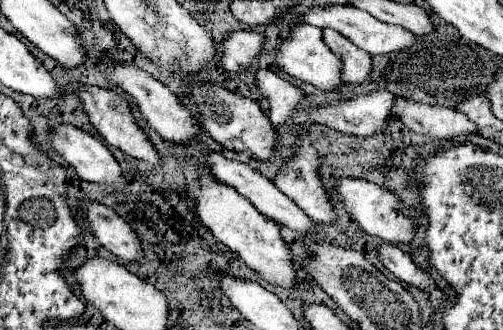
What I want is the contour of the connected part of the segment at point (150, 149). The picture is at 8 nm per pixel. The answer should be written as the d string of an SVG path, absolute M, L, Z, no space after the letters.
M81 87L81 91L77 93L85 113L91 117L93 127L99 131L99 135L105 139L105 143L121 149L123 153L147 161L151 165L161 165L161 155L155 149L155 145L151 143L151 139L143 133L143 129L137 125L137 119L131 113L131 105L129 99L117 91L109 91L109 89L101 89L101 87Z

